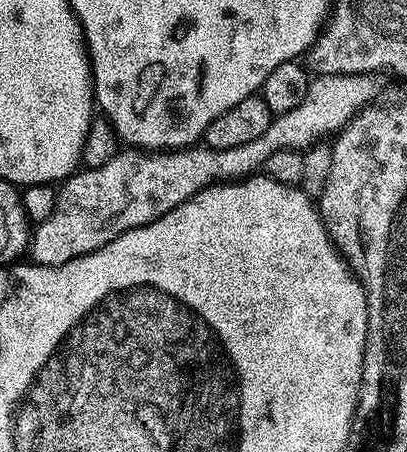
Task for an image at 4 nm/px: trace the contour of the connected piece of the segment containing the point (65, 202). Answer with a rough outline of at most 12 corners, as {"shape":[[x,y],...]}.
{"shape":[[316,76],[302,106],[230,150],[120,150],[59,185],[31,233],[58,266],[278,150],[307,150],[377,99]]}

